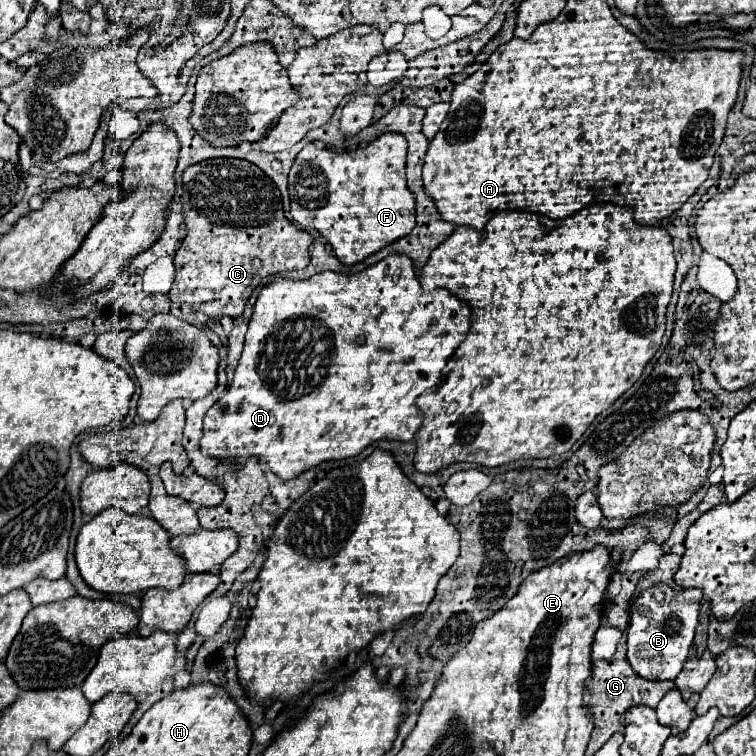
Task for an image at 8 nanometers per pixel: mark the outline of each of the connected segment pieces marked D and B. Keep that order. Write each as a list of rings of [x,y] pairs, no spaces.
[[[392,254],[392,256],[384,258],[382,262],[370,266],[358,274],[352,274],[352,276],[344,276],[344,274],[326,270],[326,272],[314,274],[308,280],[278,278],[278,280],[270,282],[268,286],[264,286],[258,294],[258,300],[254,304],[254,314],[252,314],[252,320],[250,320],[248,332],[246,332],[244,352],[242,352],[238,368],[234,372],[234,380],[228,386],[228,394],[224,394],[204,416],[204,430],[202,430],[204,434],[200,438],[200,450],[204,452],[204,456],[210,456],[210,458],[232,460],[238,464],[238,468],[242,468],[248,458],[264,460],[280,480],[288,482],[288,480],[300,476],[302,472],[306,472],[314,466],[320,466],[322,462],[354,458],[376,440],[408,442],[416,436],[416,432],[420,430],[422,420],[424,420],[422,412],[416,408],[416,398],[430,386],[438,384],[438,380],[442,376],[442,368],[446,366],[448,358],[454,354],[454,350],[462,344],[468,330],[470,330],[468,304],[458,300],[456,296],[452,296],[450,292],[446,292],[442,288],[424,292],[416,280],[414,264],[408,256]]]
[[[664,582],[642,590],[634,598],[630,606],[626,660],[630,662],[632,670],[638,676],[646,680],[674,680],[680,674],[694,640],[700,600],[702,600],[700,590],[696,588],[674,590]]]

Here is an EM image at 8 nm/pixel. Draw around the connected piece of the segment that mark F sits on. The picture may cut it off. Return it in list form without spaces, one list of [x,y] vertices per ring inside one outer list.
[[[384,134],[370,142],[366,148],[354,152],[338,152],[330,148],[318,150],[308,144],[304,152],[296,156],[296,162],[288,176],[288,190],[292,198],[292,218],[304,228],[314,228],[332,246],[338,260],[346,266],[358,264],[370,254],[376,254],[384,246],[408,236],[416,224],[414,194],[406,186],[406,140],[400,134]]]

